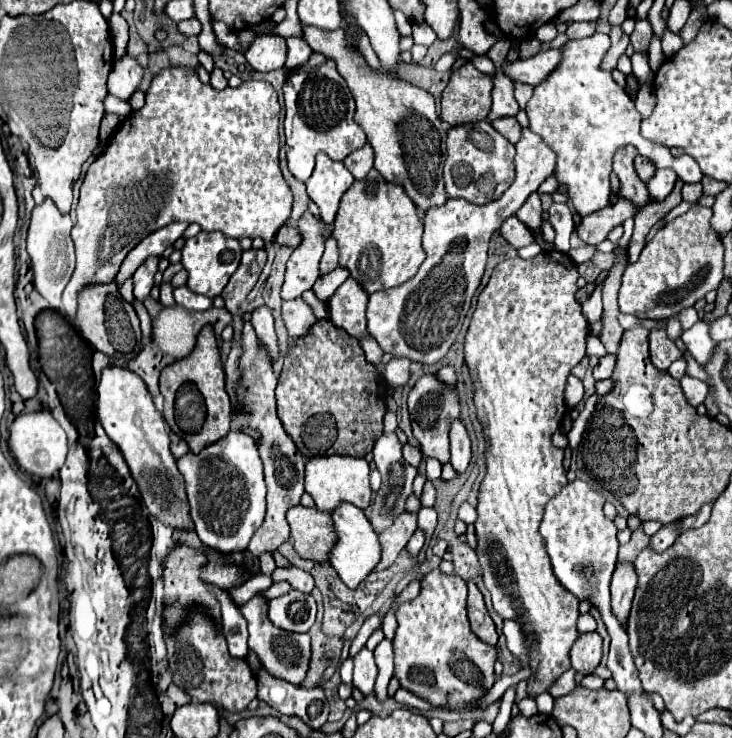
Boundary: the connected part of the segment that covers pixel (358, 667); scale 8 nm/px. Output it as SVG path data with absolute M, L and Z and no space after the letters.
M366 647L354 657L354 687L362 695L370 695L374 691L374 681L378 675L378 667L374 663L372 651Z

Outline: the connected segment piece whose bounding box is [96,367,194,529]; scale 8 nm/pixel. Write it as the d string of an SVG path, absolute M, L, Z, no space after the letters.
M124 367L104 369L96 391L96 415L108 437L124 453L124 459L132 471L134 481L138 483L140 495L150 513L164 525L178 529L194 529L188 511L184 481L176 467L176 459L170 453L168 425L162 413L154 407L144 381Z

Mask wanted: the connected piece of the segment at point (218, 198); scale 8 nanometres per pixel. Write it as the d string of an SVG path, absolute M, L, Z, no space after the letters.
M192 69L160 71L146 93L146 105L120 123L108 151L90 165L80 187L78 221L72 229L76 269L62 293L64 315L76 323L80 289L114 281L128 251L162 225L186 221L198 223L204 231L222 231L232 239L262 237L266 243L272 241L292 211L292 191L278 165L278 117L280 103L274 87L266 81L246 81L238 89L216 91L212 85L202 85Z

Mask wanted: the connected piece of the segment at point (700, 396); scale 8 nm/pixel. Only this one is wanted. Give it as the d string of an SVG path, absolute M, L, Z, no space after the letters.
M686 375L686 377L680 379L680 383L682 383L684 395L686 395L686 399L688 399L688 403L690 403L692 407L698 407L700 403L704 403L704 399L706 399L706 395L708 395L708 385L706 385L704 381Z

